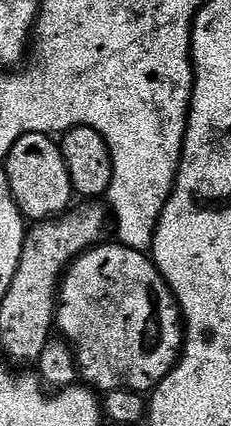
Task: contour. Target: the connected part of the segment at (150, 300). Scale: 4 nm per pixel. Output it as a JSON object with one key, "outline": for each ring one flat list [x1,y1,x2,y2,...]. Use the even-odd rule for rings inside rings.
{"outline":[[120,243,105,244,86,249,66,268,59,282,55,325,56,328,61,328,60,336,71,346,75,368,86,386,94,390,101,389,100,391,149,391,160,383,177,363,183,344,183,318,156,265,142,250,128,249]]}

